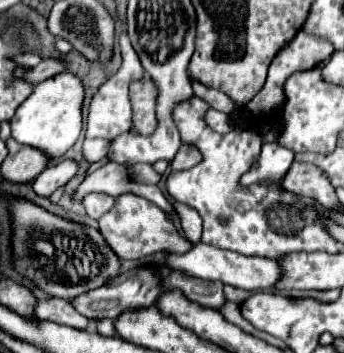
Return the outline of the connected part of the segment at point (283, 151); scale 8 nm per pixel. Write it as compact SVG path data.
M264 143L258 165L240 177L242 187L255 183L278 183L294 161L294 153L278 143Z

